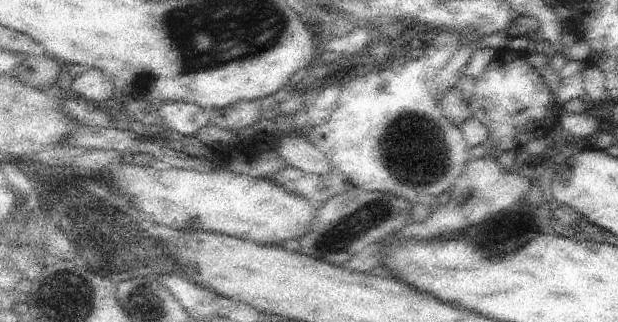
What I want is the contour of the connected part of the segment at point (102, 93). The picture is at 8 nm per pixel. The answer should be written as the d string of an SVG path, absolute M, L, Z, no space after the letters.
M88 68L73 79L69 92L98 104L111 99L115 90L114 81L109 74L99 68Z

